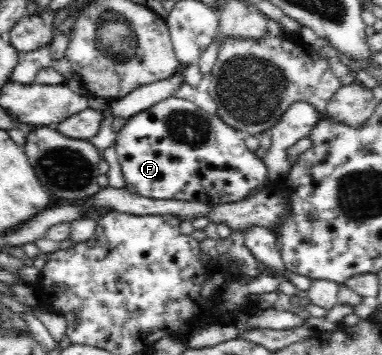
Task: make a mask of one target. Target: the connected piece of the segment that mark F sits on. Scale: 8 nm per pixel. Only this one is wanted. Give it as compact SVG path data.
M171 96L145 112L120 122L115 152L127 182L127 191L155 200L191 200L209 205L239 202L270 178L266 164L244 143L244 136L225 124L216 114L209 114L189 100Z

